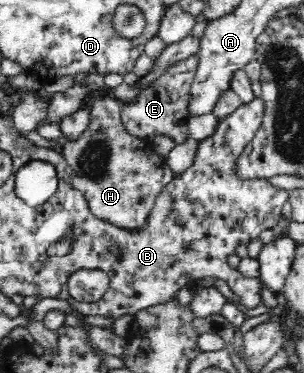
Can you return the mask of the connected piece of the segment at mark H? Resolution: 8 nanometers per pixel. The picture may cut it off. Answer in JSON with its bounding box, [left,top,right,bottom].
[59,97,174,231]

